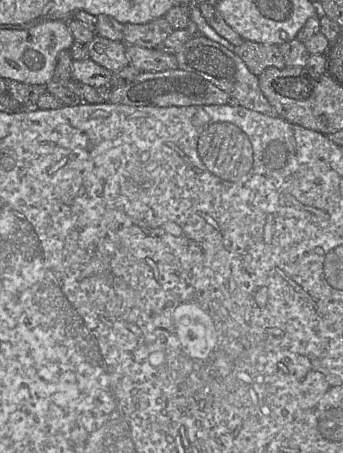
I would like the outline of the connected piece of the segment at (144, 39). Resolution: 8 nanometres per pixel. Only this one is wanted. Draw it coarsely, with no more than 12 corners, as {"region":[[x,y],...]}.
{"region":[[164,17],[124,24],[126,45],[154,49],[173,31]]}

